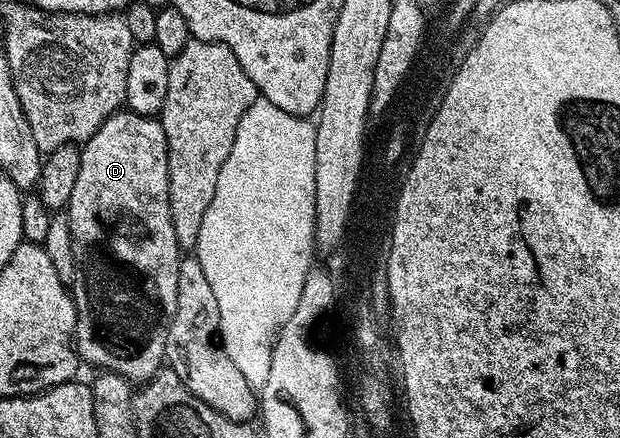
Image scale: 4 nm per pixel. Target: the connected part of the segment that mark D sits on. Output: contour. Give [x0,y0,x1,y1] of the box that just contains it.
[67,110,183,382]

